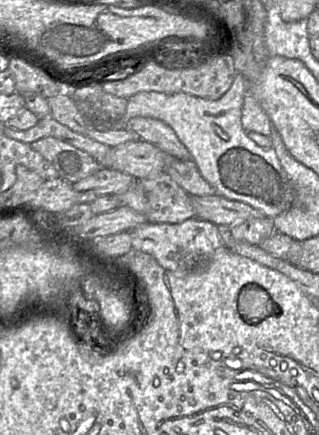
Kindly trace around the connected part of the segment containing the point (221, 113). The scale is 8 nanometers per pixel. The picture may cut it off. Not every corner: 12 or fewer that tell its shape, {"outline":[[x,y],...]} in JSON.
{"outline":[[247,82],[217,100],[139,92],[121,120],[163,121],[215,194],[273,219],[293,189],[242,127]]}

